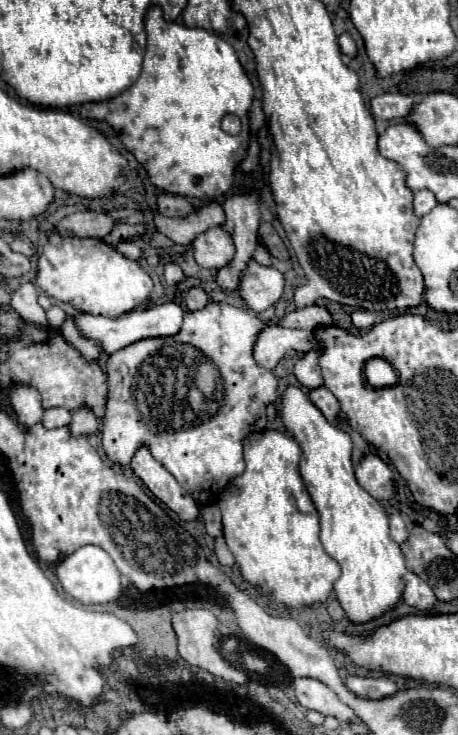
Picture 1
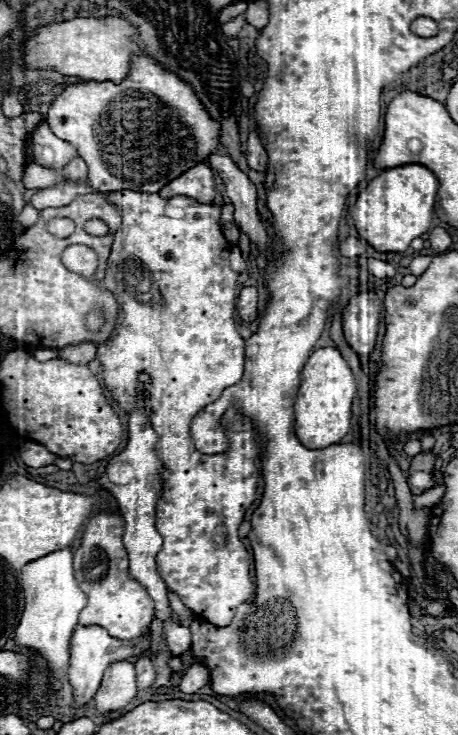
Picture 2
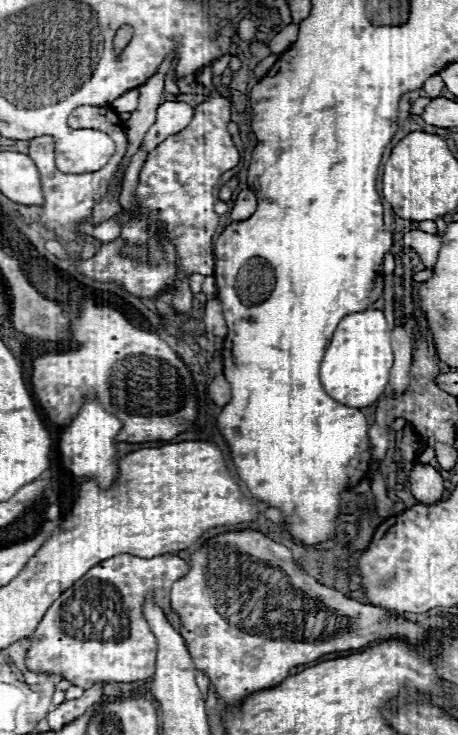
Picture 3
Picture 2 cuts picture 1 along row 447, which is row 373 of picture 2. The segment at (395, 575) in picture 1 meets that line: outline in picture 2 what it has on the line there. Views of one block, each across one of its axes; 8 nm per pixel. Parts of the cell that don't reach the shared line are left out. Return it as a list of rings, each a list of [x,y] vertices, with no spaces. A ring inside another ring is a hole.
[[[336,348],[316,350],[300,372],[300,388],[294,400],[296,428],[294,434],[308,450],[320,450],[338,444],[350,430],[352,398],[356,394],[356,382],[350,366]]]

